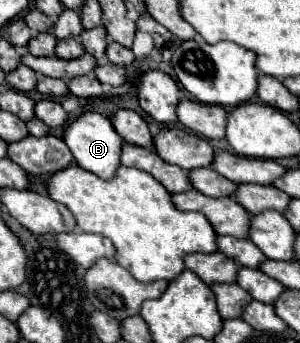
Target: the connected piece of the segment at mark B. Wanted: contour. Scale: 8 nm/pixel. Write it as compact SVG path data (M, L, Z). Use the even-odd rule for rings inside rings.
M84 113L66 127L64 143L70 147L76 163L82 169L92 171L100 179L112 179L120 167L120 153L122 153L122 145L126 141L116 133L116 129L112 127L112 121L108 117L104 117L100 113Z

